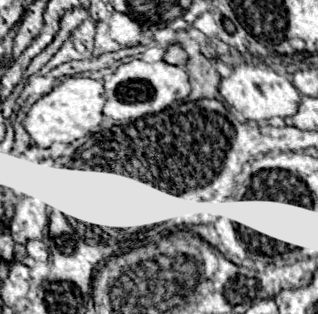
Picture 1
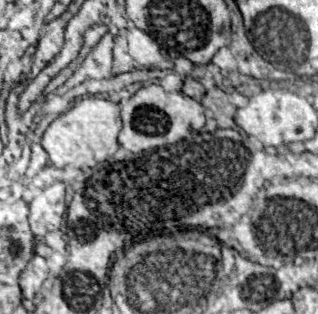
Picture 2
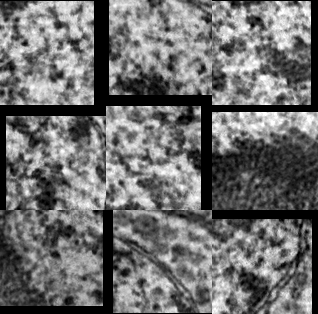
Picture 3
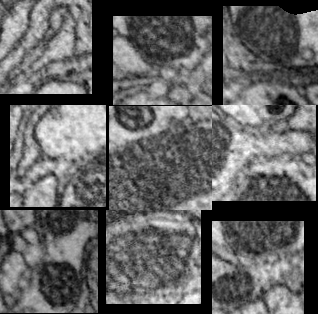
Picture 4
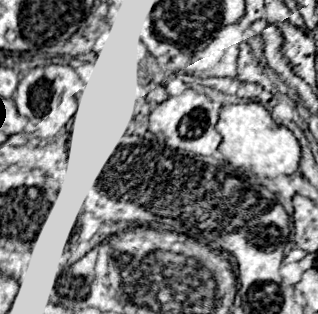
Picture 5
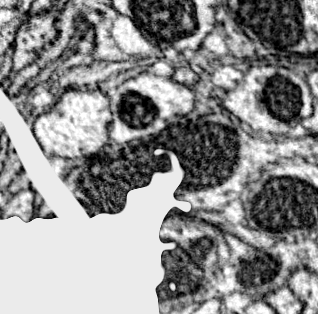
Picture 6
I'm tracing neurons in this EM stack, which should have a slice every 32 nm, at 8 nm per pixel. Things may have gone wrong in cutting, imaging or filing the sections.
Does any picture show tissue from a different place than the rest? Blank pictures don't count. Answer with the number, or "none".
3

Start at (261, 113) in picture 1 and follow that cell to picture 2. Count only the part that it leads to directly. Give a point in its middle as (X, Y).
(276, 118)

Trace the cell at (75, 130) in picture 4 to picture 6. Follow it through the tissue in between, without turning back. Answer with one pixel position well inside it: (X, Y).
(79, 127)

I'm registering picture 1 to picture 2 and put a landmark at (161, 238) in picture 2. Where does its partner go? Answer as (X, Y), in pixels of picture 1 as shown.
(142, 247)

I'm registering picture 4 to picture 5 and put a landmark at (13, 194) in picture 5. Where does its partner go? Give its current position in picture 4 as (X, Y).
(282, 184)

